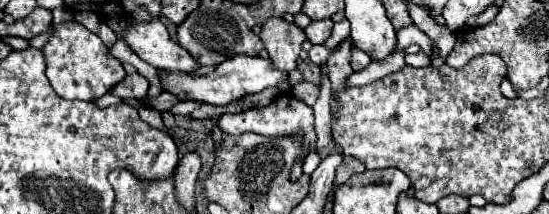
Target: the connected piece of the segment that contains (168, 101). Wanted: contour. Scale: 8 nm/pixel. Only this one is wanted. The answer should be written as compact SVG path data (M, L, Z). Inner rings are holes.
M161 93L159 97L155 97L155 99L149 99L149 97L145 97L143 99L145 103L149 103L151 107L155 107L157 111L169 111L173 105L177 105L181 99L177 99L177 97L173 97L173 93Z

